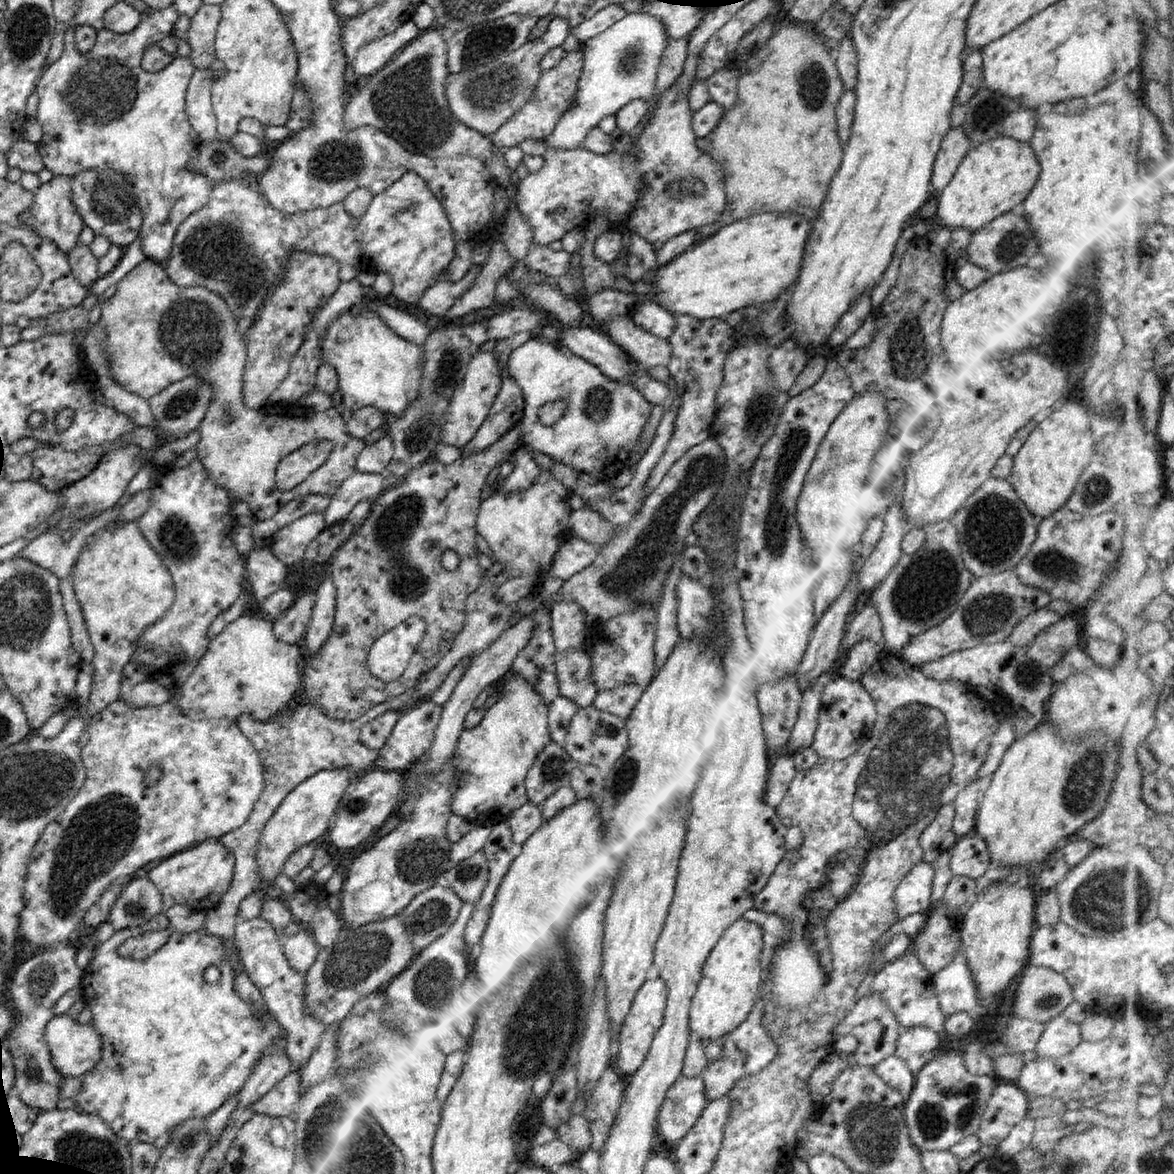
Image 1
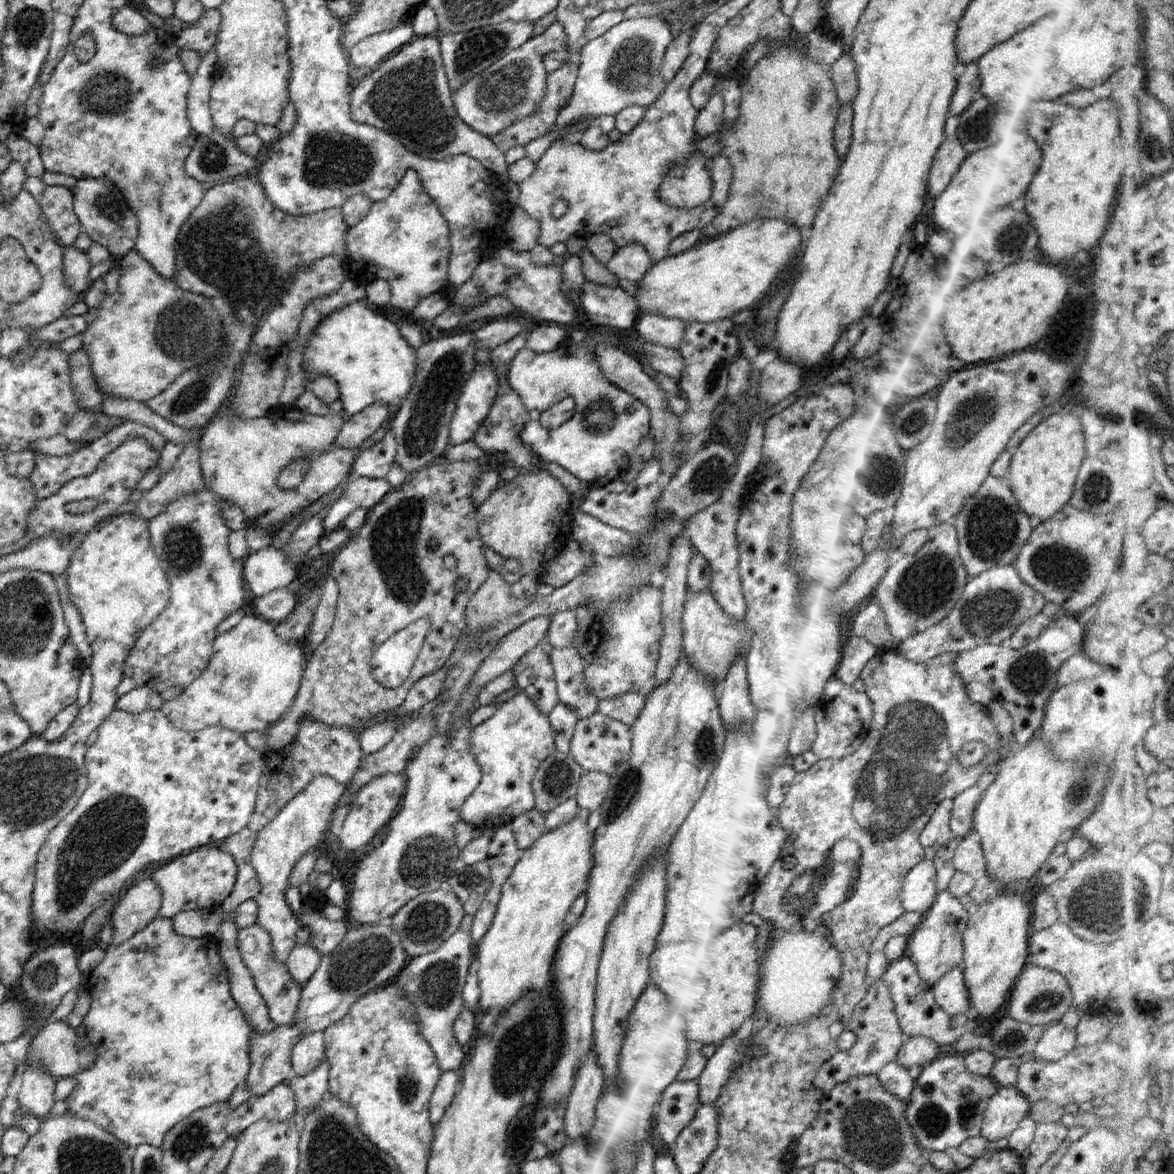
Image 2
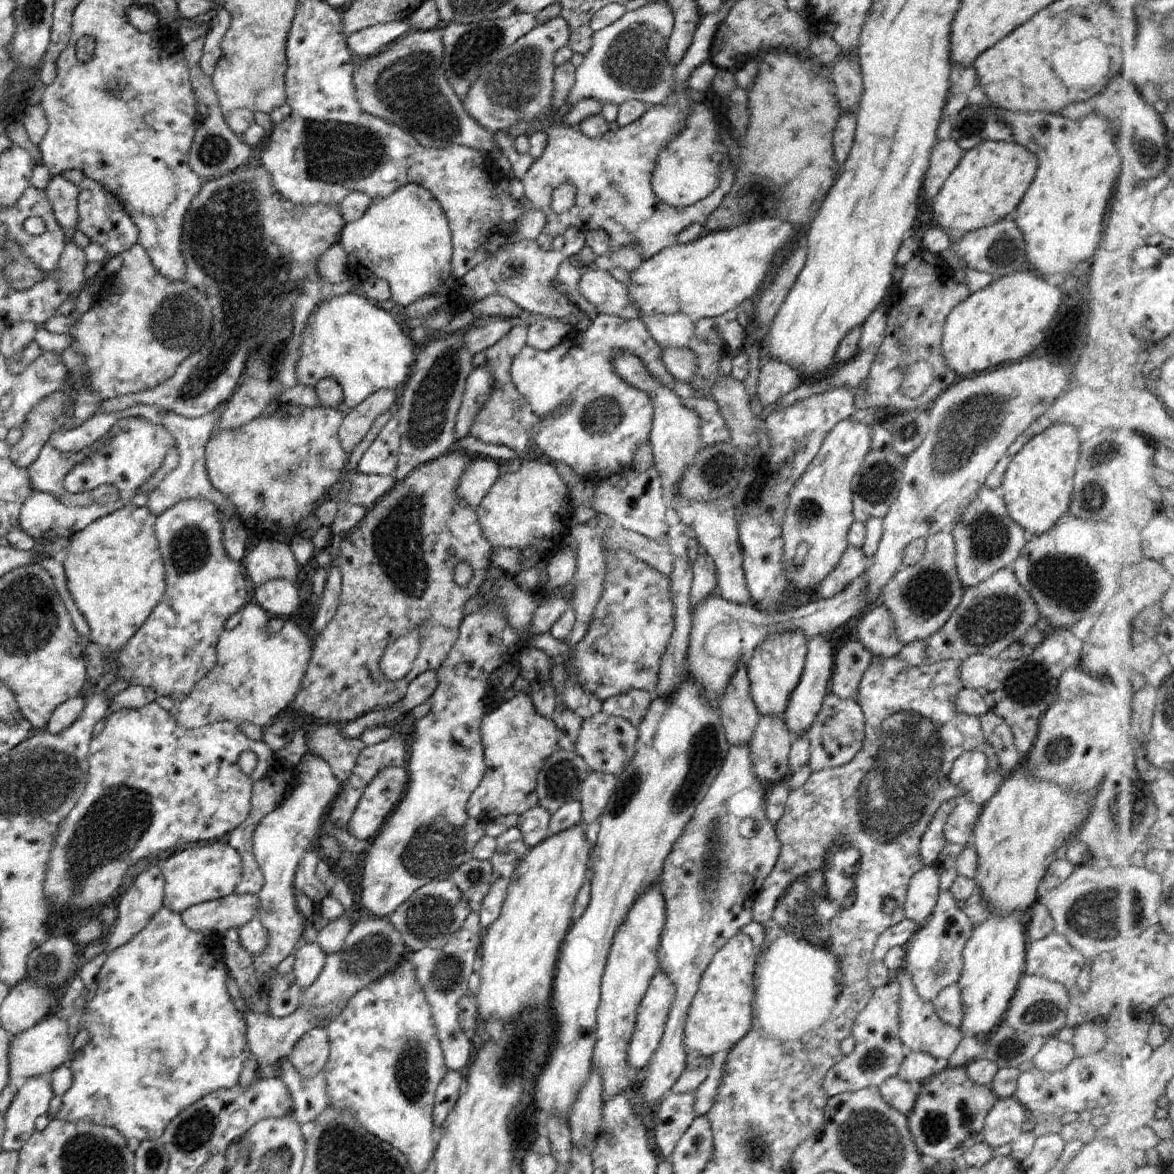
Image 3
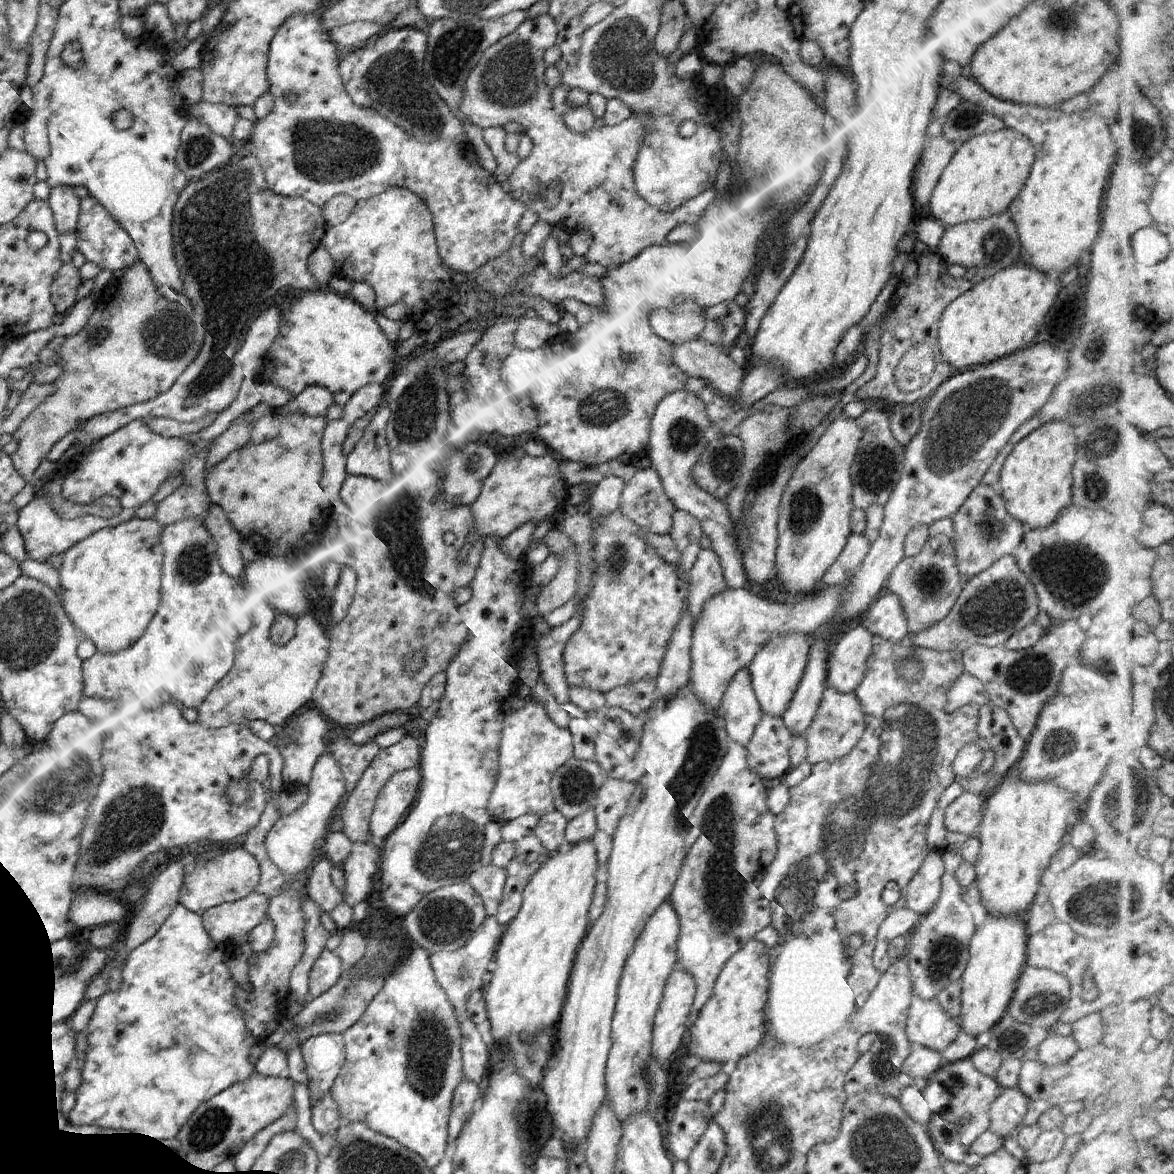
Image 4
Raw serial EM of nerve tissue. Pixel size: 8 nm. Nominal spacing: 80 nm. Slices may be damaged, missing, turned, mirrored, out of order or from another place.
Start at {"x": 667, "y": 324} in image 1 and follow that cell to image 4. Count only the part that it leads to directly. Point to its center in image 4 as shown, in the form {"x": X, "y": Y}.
{"x": 685, "y": 323}

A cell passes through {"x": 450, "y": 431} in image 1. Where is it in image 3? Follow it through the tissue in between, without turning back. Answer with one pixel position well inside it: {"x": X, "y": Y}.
{"x": 479, "y": 384}

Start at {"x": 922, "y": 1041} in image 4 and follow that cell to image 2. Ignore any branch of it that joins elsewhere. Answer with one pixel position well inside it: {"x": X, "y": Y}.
{"x": 919, "y": 1017}

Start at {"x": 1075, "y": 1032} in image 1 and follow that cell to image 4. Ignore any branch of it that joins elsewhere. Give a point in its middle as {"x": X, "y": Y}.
{"x": 1056, "y": 1050}

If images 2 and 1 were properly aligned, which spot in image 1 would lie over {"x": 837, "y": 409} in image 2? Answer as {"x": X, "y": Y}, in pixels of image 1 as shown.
{"x": 836, "y": 407}

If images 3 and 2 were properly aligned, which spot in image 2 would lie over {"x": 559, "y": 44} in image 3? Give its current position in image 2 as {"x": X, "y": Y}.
{"x": 556, "y": 51}

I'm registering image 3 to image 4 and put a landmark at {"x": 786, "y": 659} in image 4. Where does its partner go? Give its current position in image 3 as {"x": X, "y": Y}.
{"x": 786, "y": 671}

